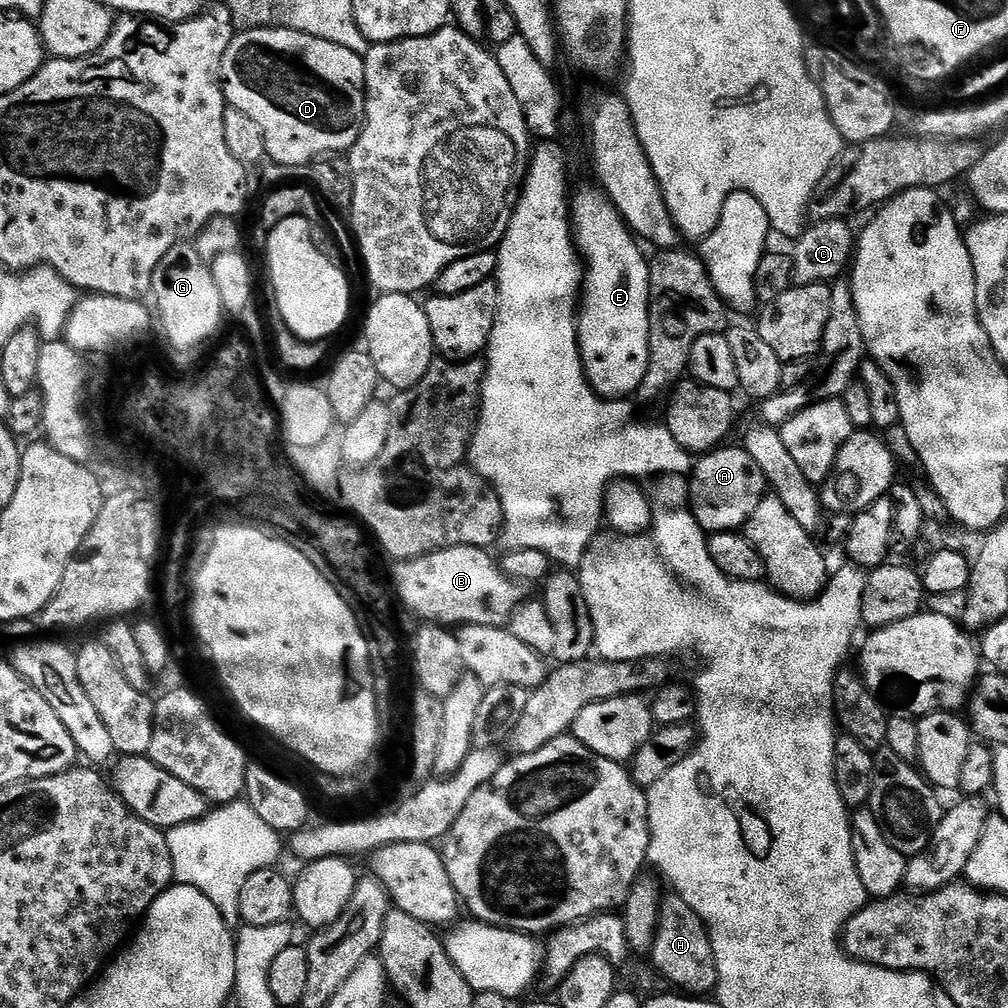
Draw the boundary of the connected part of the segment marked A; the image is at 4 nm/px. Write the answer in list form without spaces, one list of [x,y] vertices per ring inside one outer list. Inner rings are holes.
[[[721,446],[703,453],[693,463],[688,476],[689,505],[698,526],[708,534],[743,529],[750,514],[758,510],[758,502],[762,502],[769,491],[767,478],[762,470],[758,470],[758,462],[750,458],[746,449],[743,446],[728,447]]]

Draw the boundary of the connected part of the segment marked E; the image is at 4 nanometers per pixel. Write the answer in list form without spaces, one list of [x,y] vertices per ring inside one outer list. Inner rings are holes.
[[[599,187],[584,188],[570,200],[570,219],[576,250],[583,268],[582,299],[578,304],[576,336],[580,339],[580,357],[592,389],[609,400],[628,398],[639,389],[650,358],[650,274],[649,261],[640,253],[641,245],[631,228],[620,217]]]

